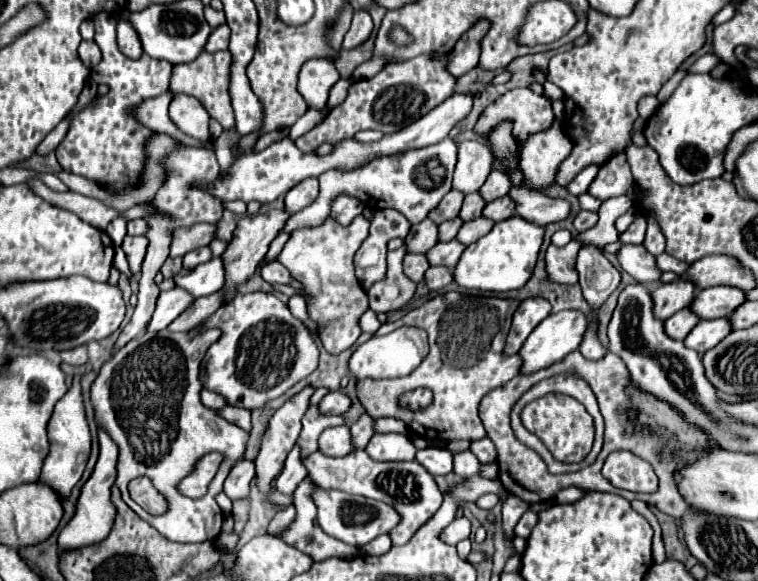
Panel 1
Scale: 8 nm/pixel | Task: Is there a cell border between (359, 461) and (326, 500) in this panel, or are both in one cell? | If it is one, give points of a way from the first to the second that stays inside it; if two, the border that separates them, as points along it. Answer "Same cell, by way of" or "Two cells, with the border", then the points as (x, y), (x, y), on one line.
Two cells, with the border (318, 486), (326, 490), (342, 491), (351, 495), (373, 498), (389, 503), (401, 516), (398, 527), (394, 528), (390, 534)

